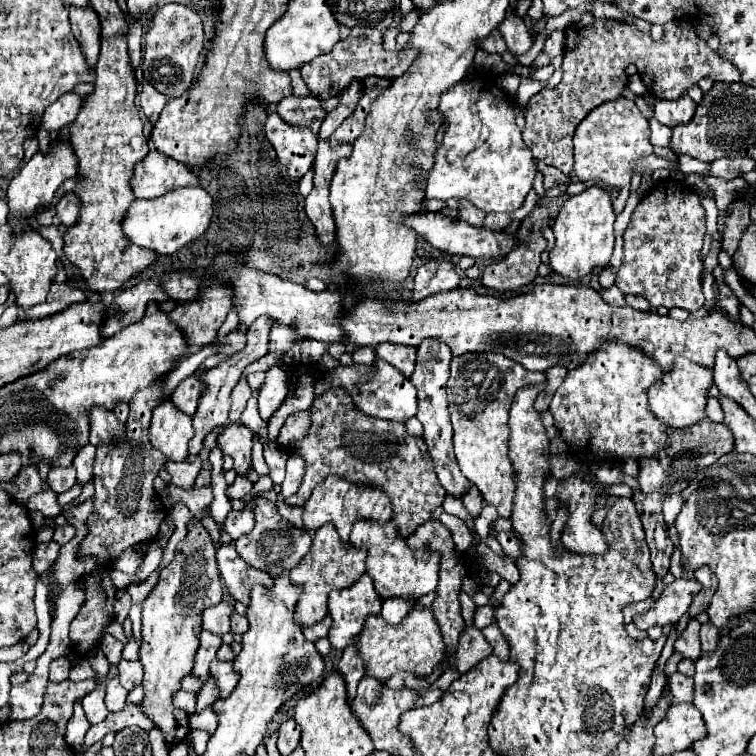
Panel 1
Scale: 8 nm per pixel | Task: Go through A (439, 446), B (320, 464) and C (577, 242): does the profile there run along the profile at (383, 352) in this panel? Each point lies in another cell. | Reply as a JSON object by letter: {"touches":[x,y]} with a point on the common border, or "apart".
{"A":{"touches":[414,362]},"B":"apart","C":"apart"}

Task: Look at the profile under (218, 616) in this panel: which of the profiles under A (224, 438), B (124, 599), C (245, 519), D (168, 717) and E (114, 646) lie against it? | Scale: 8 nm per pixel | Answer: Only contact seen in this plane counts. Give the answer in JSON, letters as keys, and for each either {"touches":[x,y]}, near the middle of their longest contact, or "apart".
{"A":"apart","B":"apart","C":"apart","D":{"touches":[204,610]},"E":"apart"}

